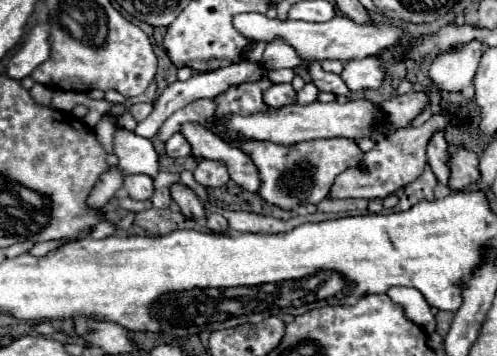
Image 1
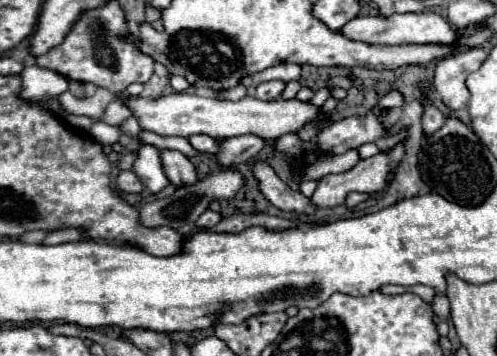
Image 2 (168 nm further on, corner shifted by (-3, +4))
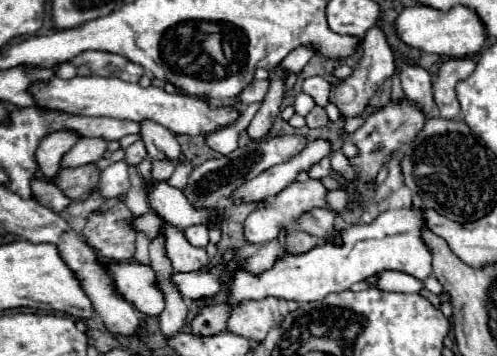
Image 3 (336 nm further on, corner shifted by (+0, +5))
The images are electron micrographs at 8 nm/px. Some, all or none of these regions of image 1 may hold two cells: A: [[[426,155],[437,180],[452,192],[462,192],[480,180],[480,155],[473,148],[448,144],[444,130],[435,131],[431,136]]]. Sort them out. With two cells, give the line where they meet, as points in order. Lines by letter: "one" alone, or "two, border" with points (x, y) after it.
A: two, border (448, 144), (446, 146), (449, 170), (447, 184)

